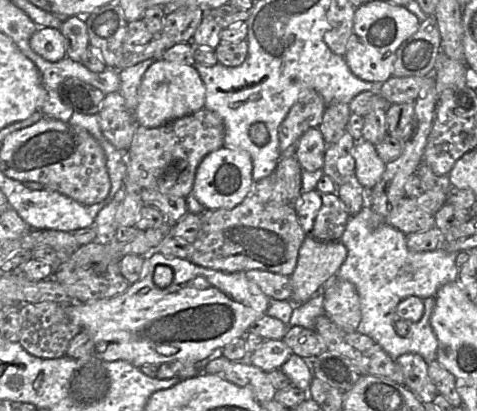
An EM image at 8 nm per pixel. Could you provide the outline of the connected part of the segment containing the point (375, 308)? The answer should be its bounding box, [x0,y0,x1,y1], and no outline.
[336,206,458,363]

